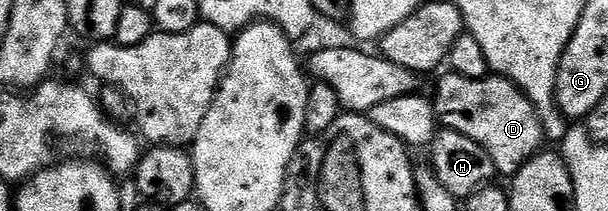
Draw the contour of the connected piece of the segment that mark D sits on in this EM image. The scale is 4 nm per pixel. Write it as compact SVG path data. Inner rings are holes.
M453 71L447 75L436 84L437 121L444 128L466 134L466 138L474 138L474 142L490 154L490 162L494 162L501 177L515 176L522 165L546 144L544 127L528 97L515 84L495 74L481 80L466 78Z

